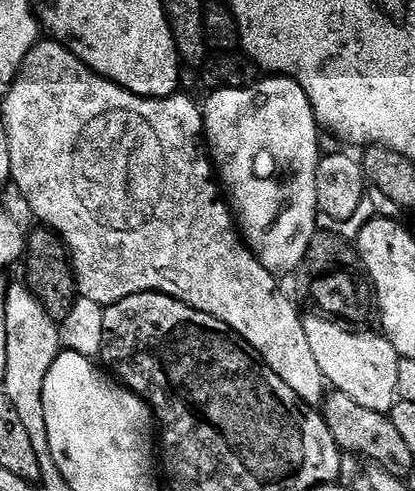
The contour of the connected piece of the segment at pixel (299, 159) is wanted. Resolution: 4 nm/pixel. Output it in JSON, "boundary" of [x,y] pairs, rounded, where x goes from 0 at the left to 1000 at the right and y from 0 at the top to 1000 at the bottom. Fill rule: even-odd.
{"boundary":[[[634,159],[600,177],[508,185],[501,202],[484,210],[489,273],[535,395],[554,420],[583,485],[624,538],[655,560],[675,564],[716,548],[728,536],[737,509],[745,507],[747,487],[764,473],[759,452],[773,446],[764,393],[757,389],[773,322],[773,261],[759,242],[745,198],[735,198],[735,185],[716,173],[711,161]]]}

